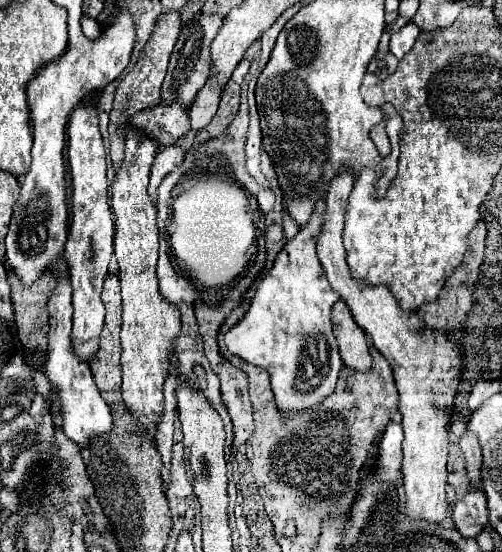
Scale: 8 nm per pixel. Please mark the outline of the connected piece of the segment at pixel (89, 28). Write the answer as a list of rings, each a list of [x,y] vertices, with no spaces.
[[[83,16],[83,18],[81,18],[81,26],[83,26],[83,34],[85,34],[87,38],[97,38],[97,36],[101,34],[101,26],[99,26],[93,18]]]

